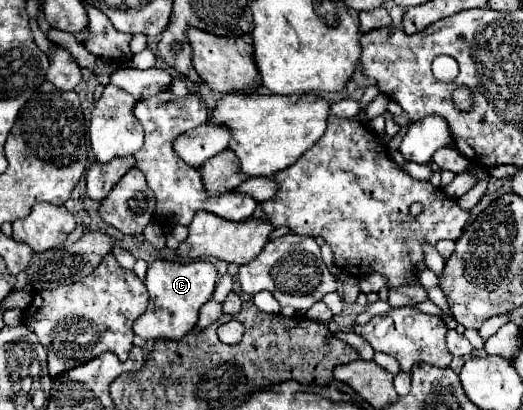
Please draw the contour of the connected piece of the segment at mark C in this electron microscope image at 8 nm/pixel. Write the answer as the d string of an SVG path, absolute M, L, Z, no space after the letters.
M156 259L146 273L144 285L150 293L148 309L134 321L134 333L146 341L154 339L180 339L198 321L200 307L212 297L216 287L216 267L210 261L178 263L168 259Z

